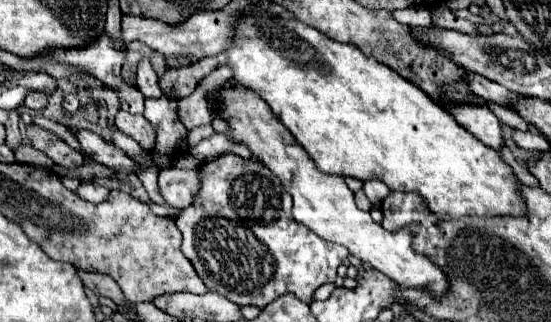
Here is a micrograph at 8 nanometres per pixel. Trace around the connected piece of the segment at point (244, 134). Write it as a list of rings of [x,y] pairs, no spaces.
[[[228,82],[228,86],[224,86],[224,92],[220,94],[218,110],[220,110],[220,116],[226,116],[226,120],[230,122],[232,138],[238,140],[240,144],[246,144],[252,150],[254,160],[258,160],[264,166],[268,166],[282,180],[282,186],[286,188],[286,192],[292,194],[292,200],[294,200],[294,220],[298,220],[304,226],[308,226],[320,238],[324,238],[328,242],[334,242],[334,244],[340,244],[340,246],[346,246],[350,250],[350,254],[354,254],[360,262],[370,264],[372,268],[376,268],[378,272],[386,274],[392,282],[396,282],[402,288],[424,288],[430,294],[434,294],[436,298],[442,298],[448,292],[450,282],[446,280],[446,274],[438,266],[434,266],[428,256],[422,256],[420,252],[414,252],[414,248],[412,248],[414,236],[412,236],[410,228],[400,228],[398,232],[386,232],[378,222],[372,220],[370,212],[358,210],[356,204],[354,204],[354,194],[346,186],[344,178],[338,176],[338,174],[326,174],[326,172],[318,170],[314,166],[314,162],[308,158],[308,154],[304,152],[304,148],[294,144],[290,132],[274,118],[272,110],[268,108],[268,104],[258,94]]]

